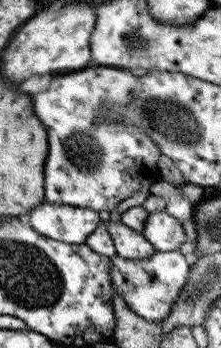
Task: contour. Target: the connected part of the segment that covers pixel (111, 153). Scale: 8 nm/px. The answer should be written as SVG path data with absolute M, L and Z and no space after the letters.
M112 67L86 68L80 72L51 78L50 86L44 92L32 96L34 114L44 125L47 136L48 153L43 166L43 193L46 201L91 208L98 213L100 210L108 211L116 207L122 199L128 198L136 190L150 194L149 188L160 179L156 161L162 153L151 137L145 135L146 129L130 121L126 112L122 115L122 112L100 111L112 106L125 107L137 99L138 77L126 70Z

